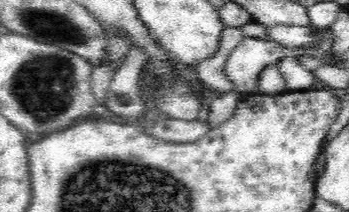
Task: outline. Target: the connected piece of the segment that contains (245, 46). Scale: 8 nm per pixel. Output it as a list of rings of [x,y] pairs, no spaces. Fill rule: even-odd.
[[[244,36],[226,60],[224,71],[233,89],[244,97],[259,93],[258,78],[267,65],[274,65],[284,56],[307,55],[304,49],[283,47],[277,41]]]

